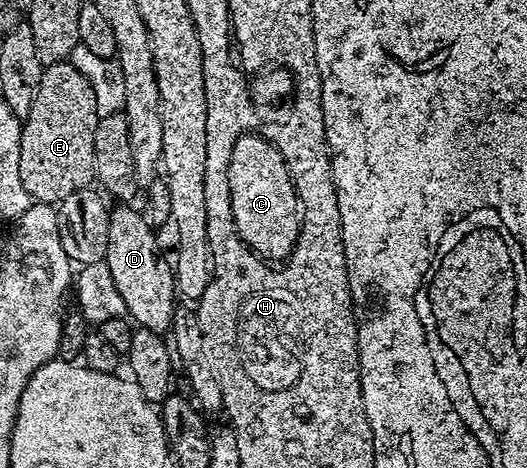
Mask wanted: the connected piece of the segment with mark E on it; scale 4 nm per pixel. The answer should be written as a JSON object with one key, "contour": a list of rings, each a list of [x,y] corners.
{"contour":[[[70,60],[57,61],[54,65],[46,66],[41,75],[41,83],[35,88],[35,98],[33,99],[33,107],[29,107],[29,115],[22,122],[21,128],[21,163],[19,170],[21,171],[21,183],[25,183],[25,191],[29,191],[29,195],[36,202],[58,206],[59,202],[69,199],[69,195],[73,195],[73,191],[81,191],[88,188],[95,181],[95,164],[93,163],[93,131],[97,131],[97,123],[100,119],[97,111],[97,95],[93,95],[93,87],[89,83],[89,79],[85,79],[85,75],[81,75],[81,71],[77,71],[77,67],[73,67]]]}

